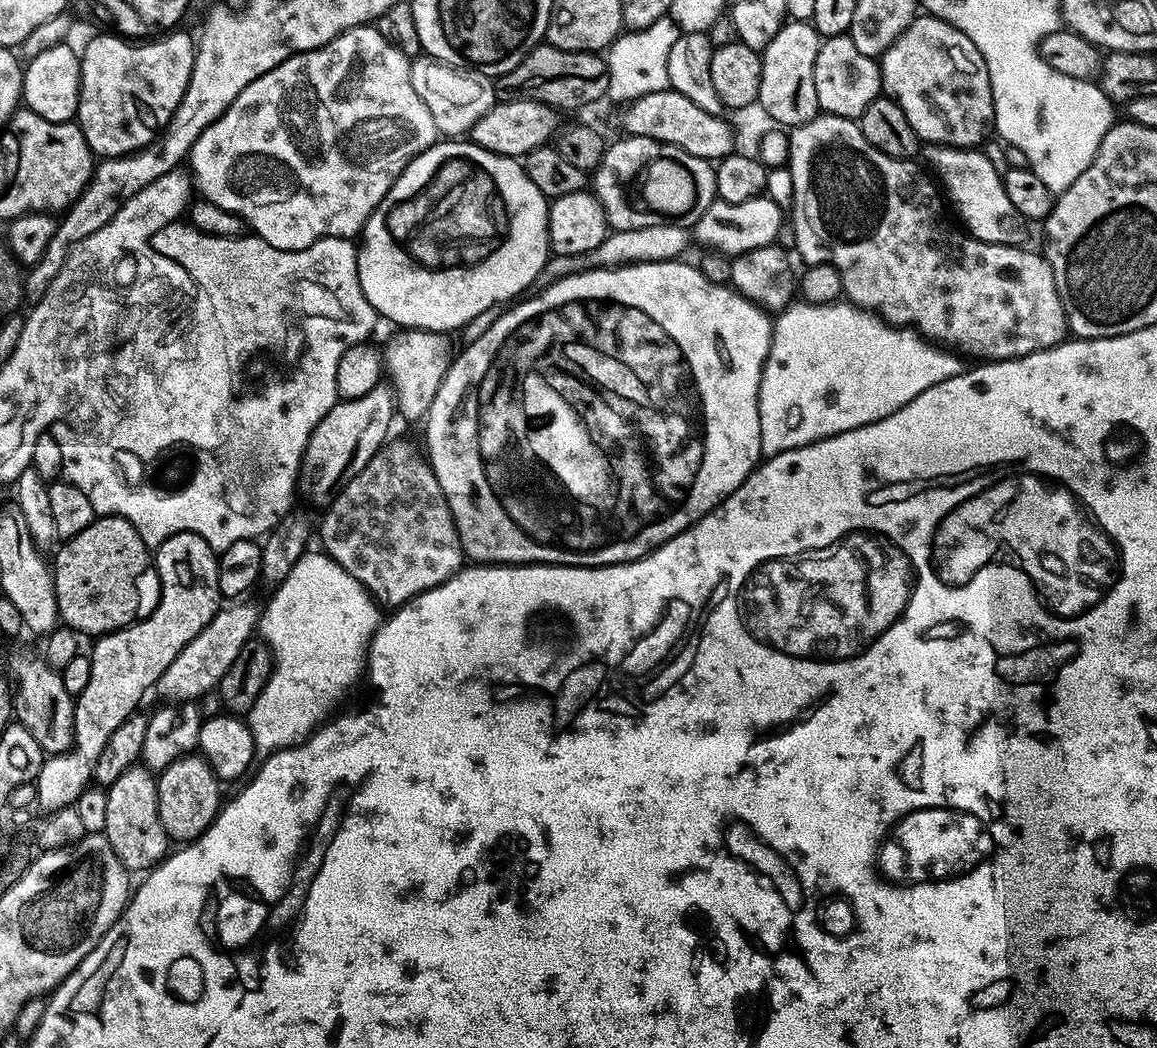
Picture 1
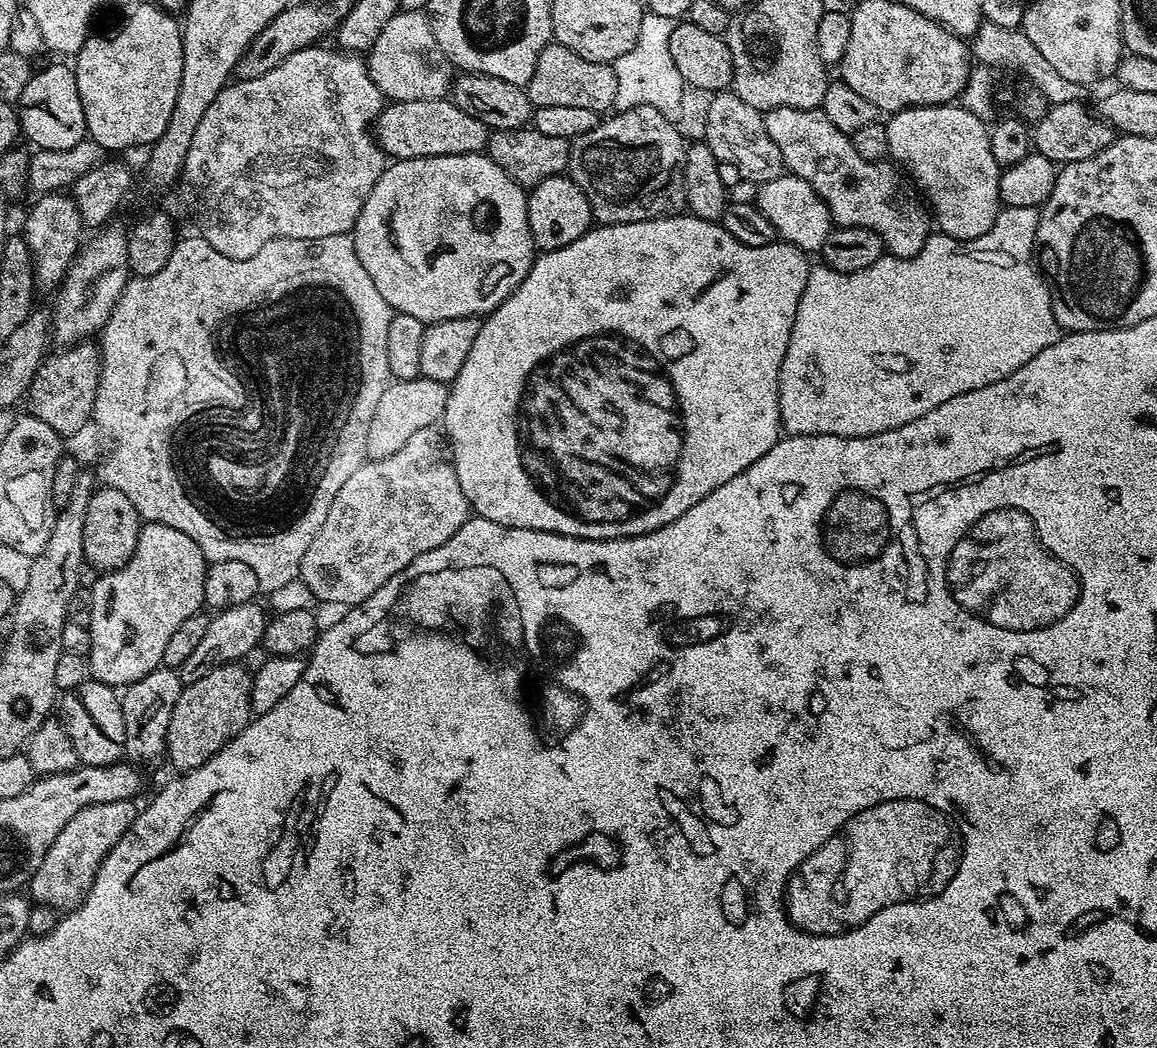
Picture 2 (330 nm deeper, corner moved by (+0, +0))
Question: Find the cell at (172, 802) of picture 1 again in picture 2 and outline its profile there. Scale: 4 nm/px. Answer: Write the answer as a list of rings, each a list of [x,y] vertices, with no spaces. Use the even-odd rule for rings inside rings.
[[[243,663],[223,664],[210,674],[198,678],[198,682],[184,684],[178,702],[174,702],[174,714],[170,714],[170,730],[166,745],[166,760],[181,773],[192,772],[202,766],[226,742],[230,742],[253,719],[252,703],[248,695],[252,689],[253,673]]]

